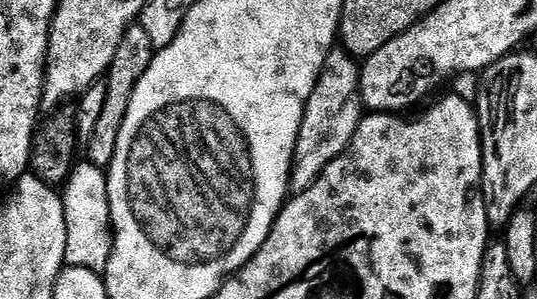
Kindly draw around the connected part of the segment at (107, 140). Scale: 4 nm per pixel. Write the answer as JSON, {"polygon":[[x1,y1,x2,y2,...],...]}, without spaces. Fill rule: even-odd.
{"polygon":[[134,25,127,29,123,41,119,41,119,49,115,53,113,63,109,66,105,84,107,85,107,101,103,101,103,113,99,113,97,124,93,127,92,135,88,136,89,155,88,162,102,169,108,168,113,159,113,154,117,148,117,138,119,129,123,125,123,117,127,113,127,105,133,96,135,85,143,77,143,73,148,69,149,62,153,60,155,48,151,37,140,27]]}

